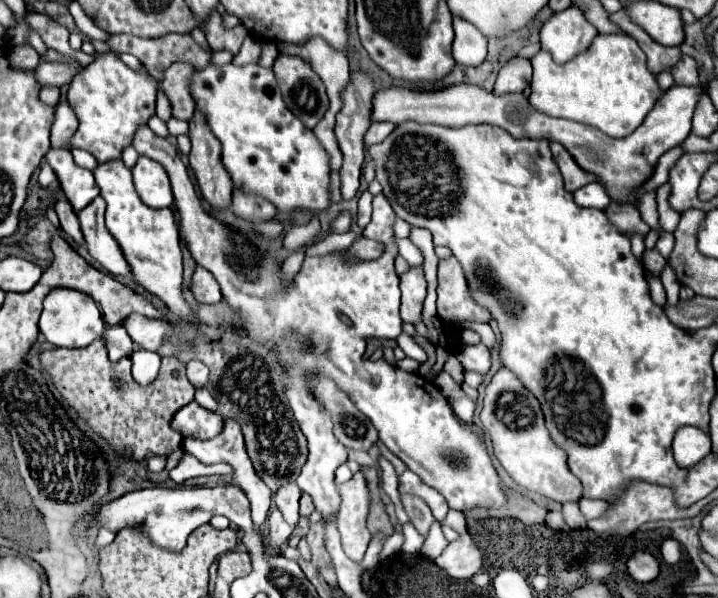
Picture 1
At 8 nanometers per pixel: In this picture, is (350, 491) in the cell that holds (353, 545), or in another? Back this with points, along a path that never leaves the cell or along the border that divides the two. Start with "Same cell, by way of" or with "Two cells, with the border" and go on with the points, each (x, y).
Same cell, by way of (352, 518)

